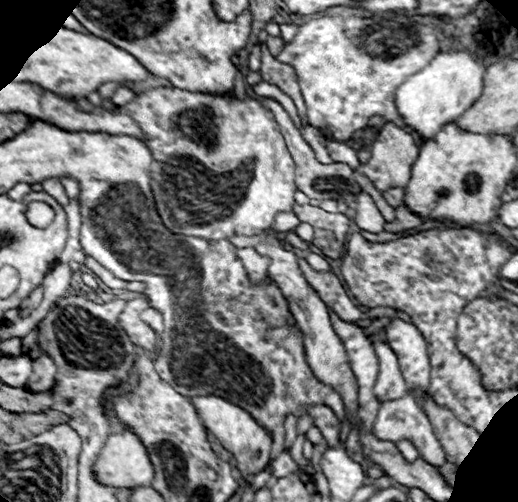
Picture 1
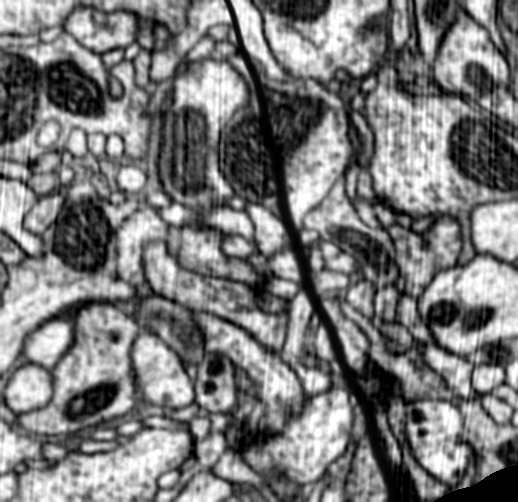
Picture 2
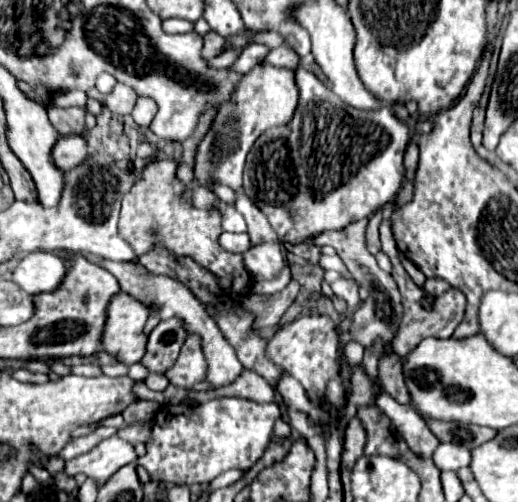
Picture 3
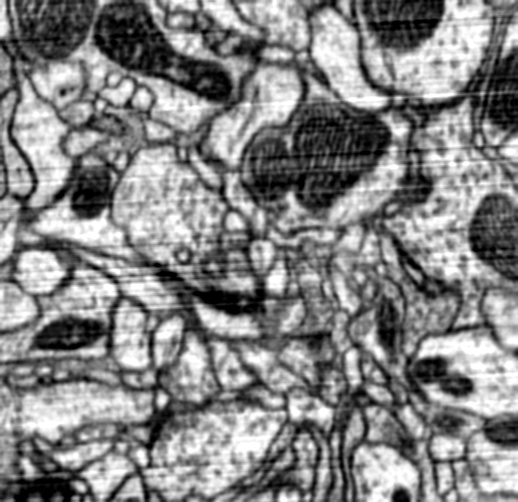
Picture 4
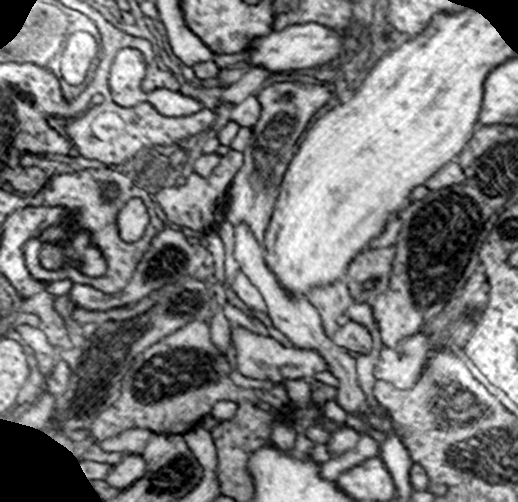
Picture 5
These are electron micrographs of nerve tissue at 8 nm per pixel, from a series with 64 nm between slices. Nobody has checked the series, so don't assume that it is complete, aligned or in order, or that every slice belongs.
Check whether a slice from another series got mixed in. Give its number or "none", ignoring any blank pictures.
5

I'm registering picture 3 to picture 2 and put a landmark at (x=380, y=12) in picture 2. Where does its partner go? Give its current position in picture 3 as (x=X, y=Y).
(x=465, y=63)

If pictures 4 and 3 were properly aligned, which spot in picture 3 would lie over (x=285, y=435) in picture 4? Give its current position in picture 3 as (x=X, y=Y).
(x=280, y=435)

